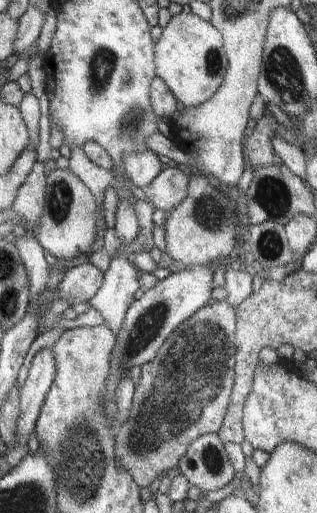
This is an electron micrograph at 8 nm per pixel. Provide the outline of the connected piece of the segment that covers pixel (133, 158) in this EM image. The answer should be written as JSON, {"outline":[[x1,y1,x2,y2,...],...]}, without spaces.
{"outline":[[149,149,145,152,124,153,121,164,130,182,142,190,162,171,159,158]]}

